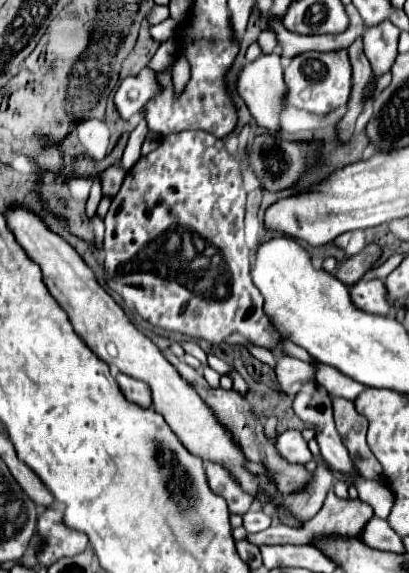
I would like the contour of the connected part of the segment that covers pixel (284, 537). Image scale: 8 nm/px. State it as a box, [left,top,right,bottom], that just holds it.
[246,491,374,545]

